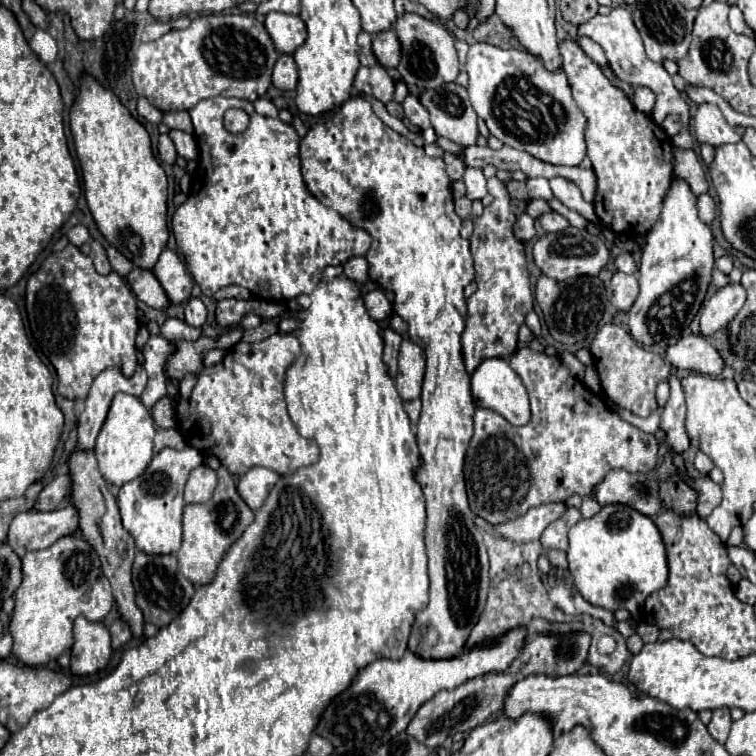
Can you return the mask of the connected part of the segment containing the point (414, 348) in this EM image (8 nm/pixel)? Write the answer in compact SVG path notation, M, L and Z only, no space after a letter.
M405 339L399 349L399 371L395 377L397 391L403 401L411 401L421 395L425 365L423 349L417 343Z

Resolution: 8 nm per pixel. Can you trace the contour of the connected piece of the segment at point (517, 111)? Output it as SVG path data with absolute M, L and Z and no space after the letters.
M489 43L471 45L465 69L469 73L471 105L487 123L491 135L551 165L579 165L583 161L585 115L571 97L565 71L551 73L527 51L501 49Z

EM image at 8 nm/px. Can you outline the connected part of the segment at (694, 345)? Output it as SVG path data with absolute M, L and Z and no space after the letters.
M683 335L677 343L667 345L665 359L677 369L689 369L713 377L723 369L721 355L701 335Z

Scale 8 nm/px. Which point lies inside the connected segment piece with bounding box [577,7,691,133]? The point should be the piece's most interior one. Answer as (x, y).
(615, 32)

